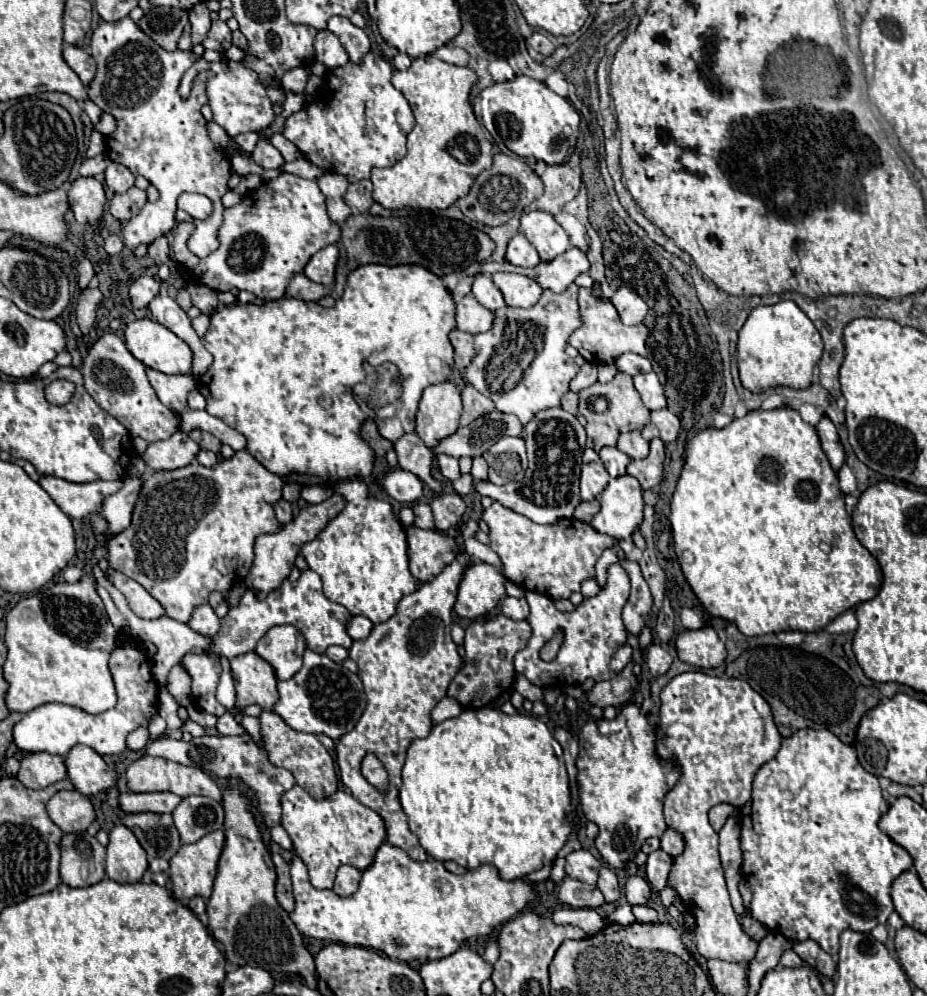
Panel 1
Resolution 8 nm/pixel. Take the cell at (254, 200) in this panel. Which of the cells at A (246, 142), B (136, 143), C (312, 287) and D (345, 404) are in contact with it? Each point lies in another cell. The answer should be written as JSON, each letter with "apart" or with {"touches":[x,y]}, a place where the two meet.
{"A":"apart","B":{"touches":[218,237]},"C":{"touches":[289,282]},"D":{"touches":[274,299]}}

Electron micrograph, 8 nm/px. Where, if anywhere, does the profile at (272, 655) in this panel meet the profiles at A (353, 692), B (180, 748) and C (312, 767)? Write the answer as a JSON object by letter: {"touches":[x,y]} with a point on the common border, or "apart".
{"A":{"touches":[296,672]},"B":"apart","C":"apart"}

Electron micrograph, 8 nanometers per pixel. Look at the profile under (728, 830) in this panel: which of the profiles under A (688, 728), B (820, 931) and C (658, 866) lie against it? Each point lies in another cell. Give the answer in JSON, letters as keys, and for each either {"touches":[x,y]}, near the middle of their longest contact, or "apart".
{"A":{"touches":[725,878]},"B":{"touches":[740,849]},"C":"apart"}

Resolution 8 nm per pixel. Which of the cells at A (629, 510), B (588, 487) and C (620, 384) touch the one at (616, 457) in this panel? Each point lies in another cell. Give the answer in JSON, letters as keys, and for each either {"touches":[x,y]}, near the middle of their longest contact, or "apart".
{"A":{"touches":[618,476]},"B":{"touches":[605,468]},"C":{"touches":[606,446]}}

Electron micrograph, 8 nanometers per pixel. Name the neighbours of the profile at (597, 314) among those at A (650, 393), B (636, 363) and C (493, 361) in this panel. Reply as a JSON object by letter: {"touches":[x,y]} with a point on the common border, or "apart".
{"A":"apart","B":{"touches":[629,351]},"C":{"touches":[580,315]}}

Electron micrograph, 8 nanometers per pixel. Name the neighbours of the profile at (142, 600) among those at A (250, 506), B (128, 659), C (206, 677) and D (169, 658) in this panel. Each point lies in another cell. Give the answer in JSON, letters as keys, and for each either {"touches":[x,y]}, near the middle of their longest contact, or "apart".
{"A":{"touches":[142,587]},"B":"apart","C":"apart","D":{"touches":[128,604]}}

